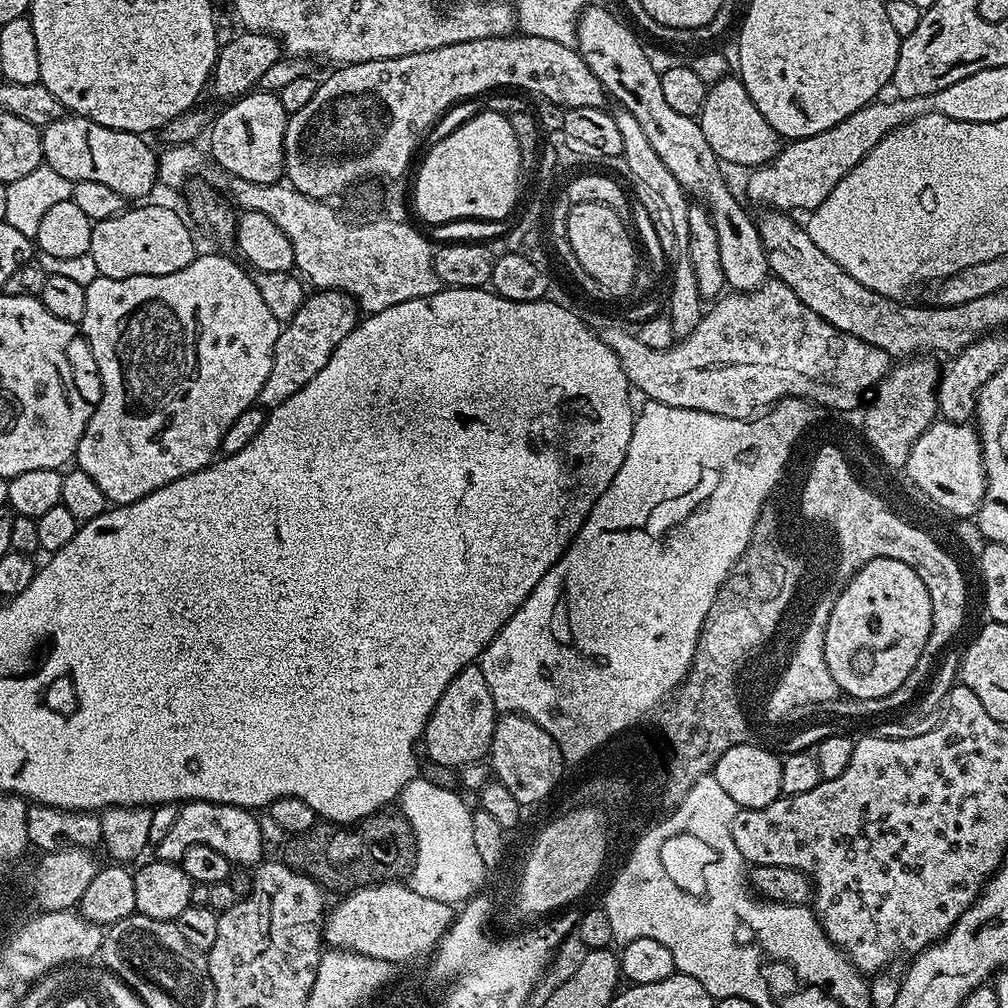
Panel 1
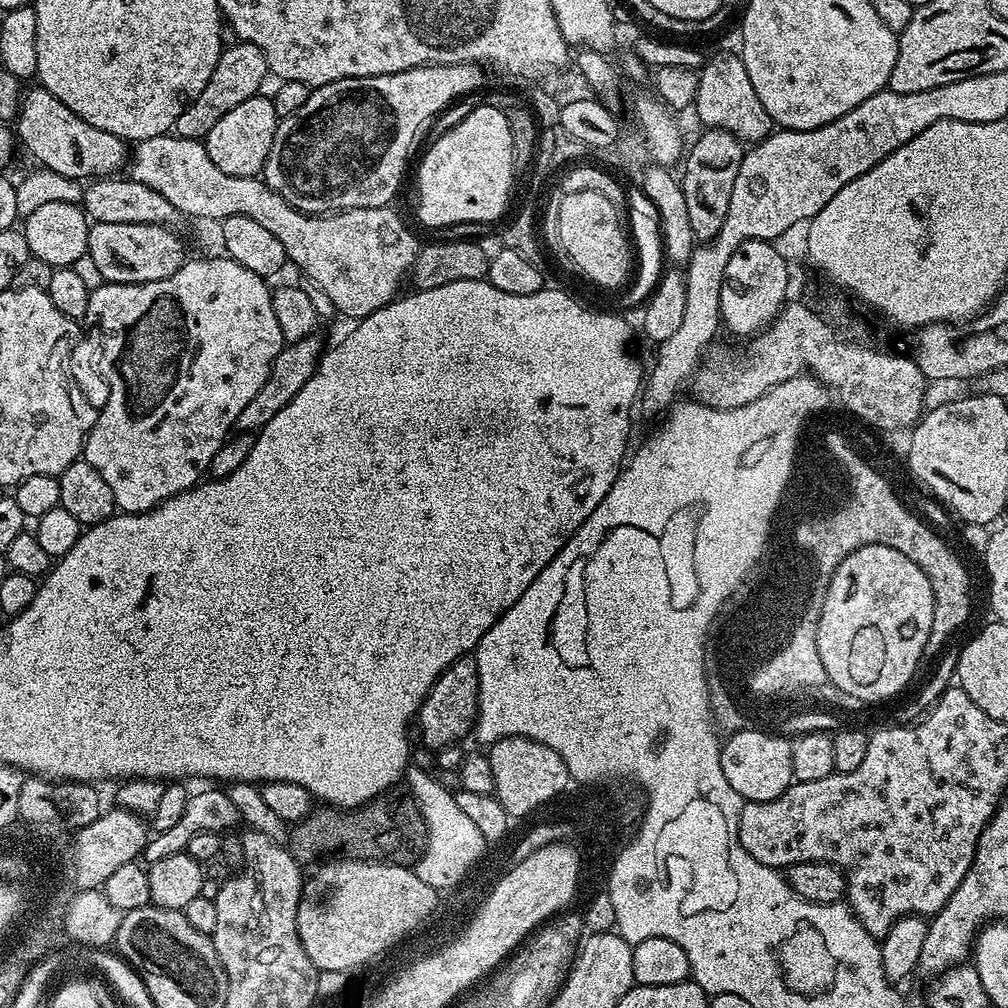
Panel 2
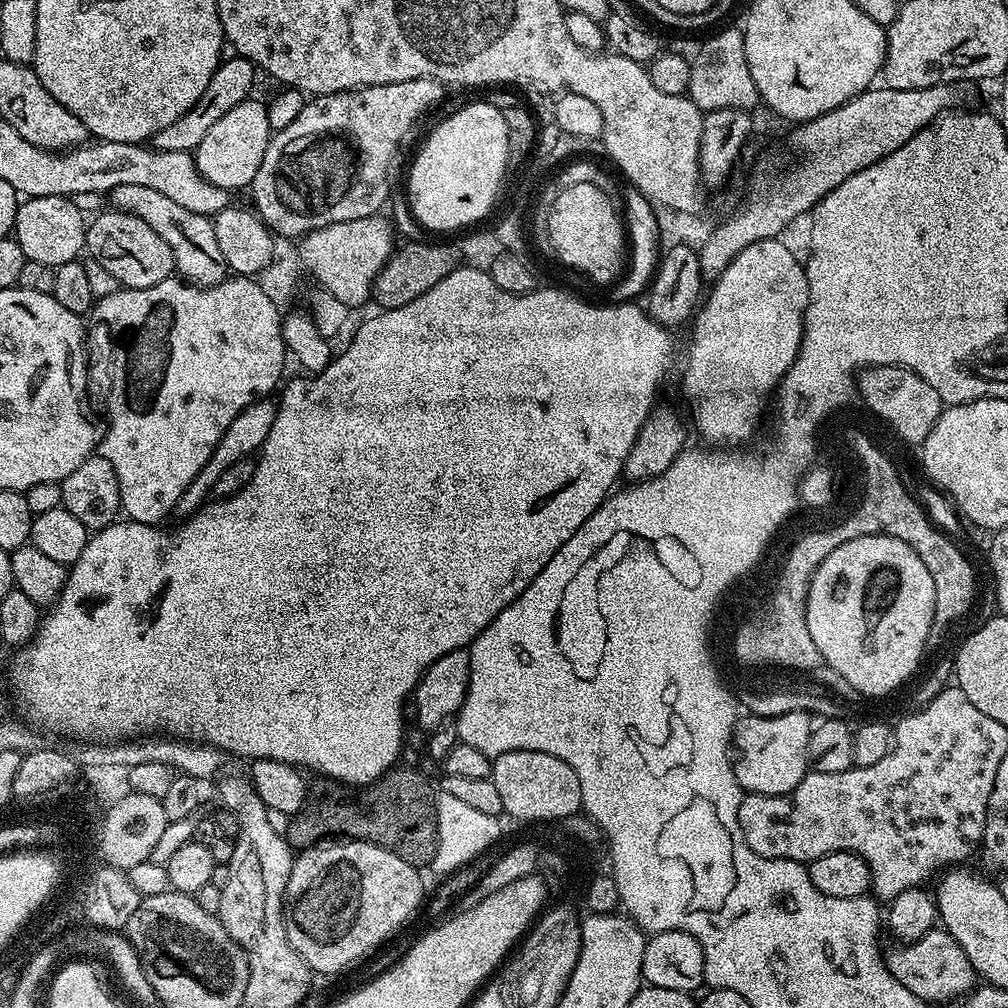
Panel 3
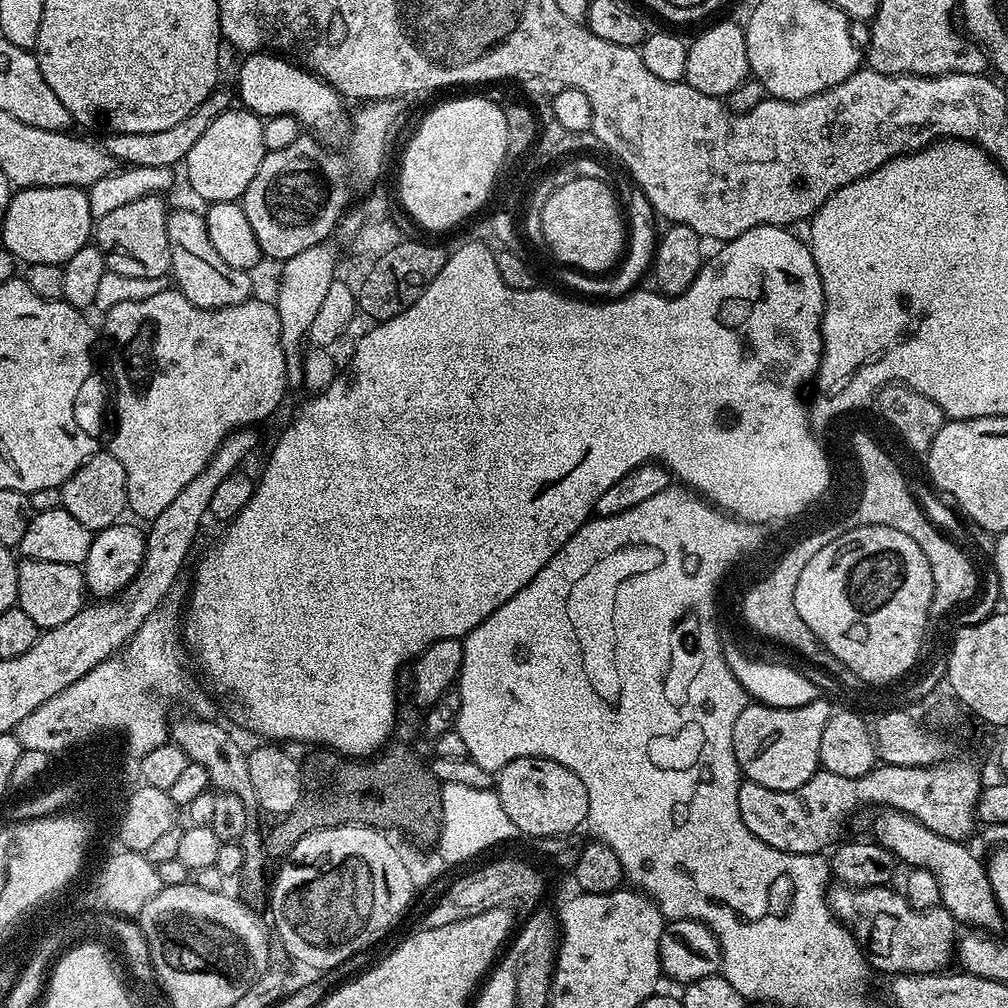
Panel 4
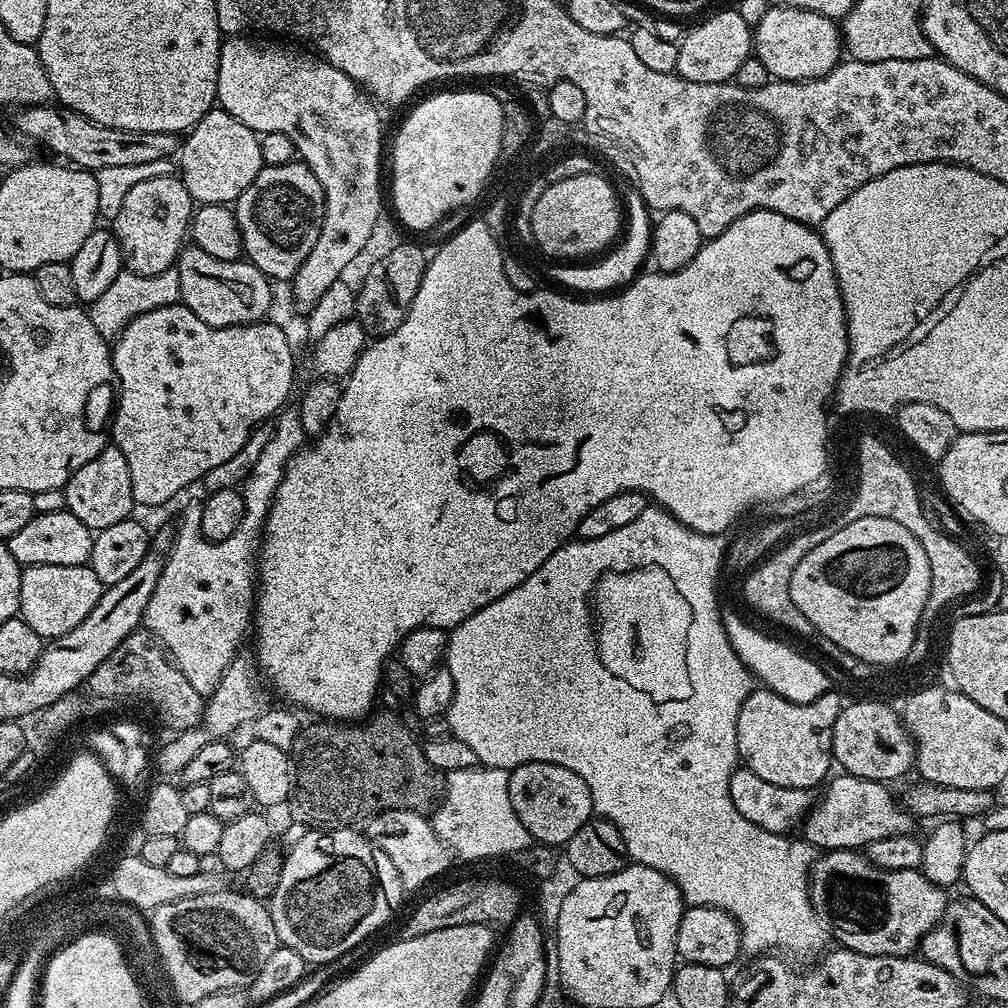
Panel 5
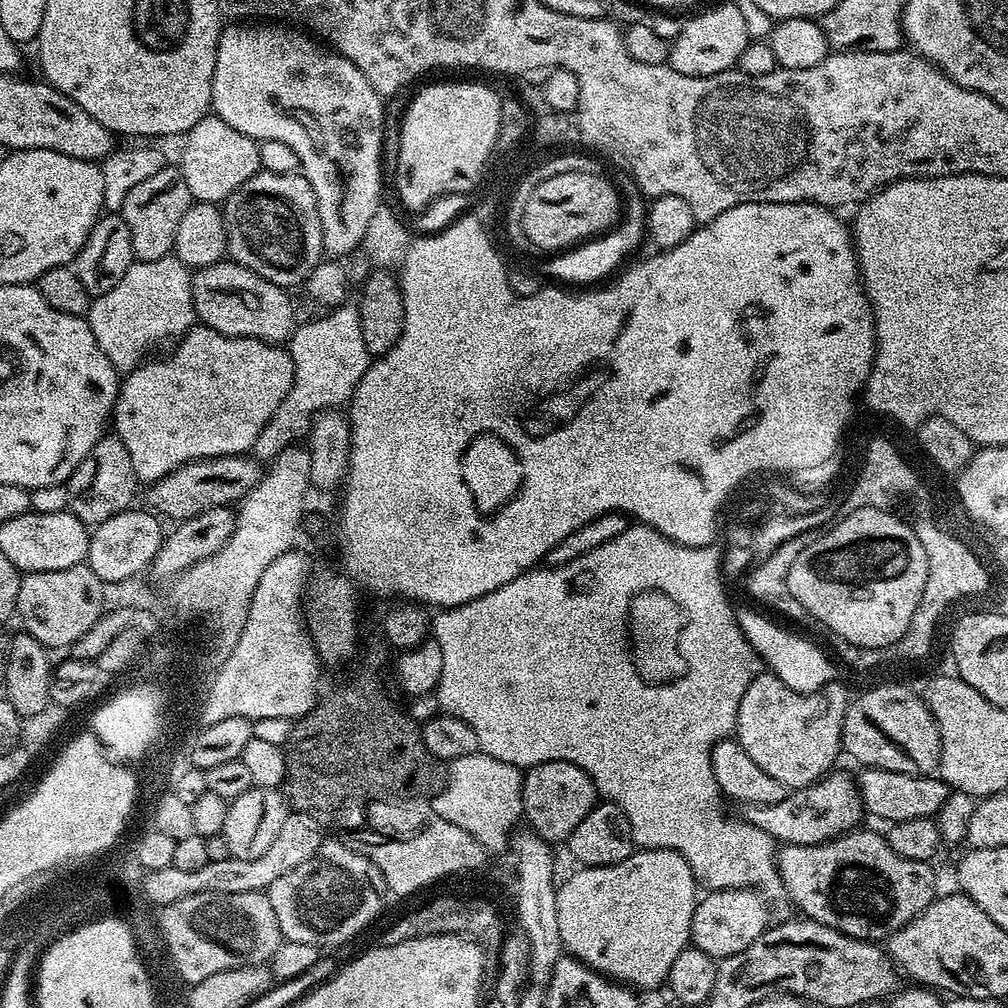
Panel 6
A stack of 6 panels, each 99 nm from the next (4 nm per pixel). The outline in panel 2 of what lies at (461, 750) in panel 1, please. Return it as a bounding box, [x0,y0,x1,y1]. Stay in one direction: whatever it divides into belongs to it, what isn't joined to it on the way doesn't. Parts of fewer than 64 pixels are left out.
[420,655,478,750]

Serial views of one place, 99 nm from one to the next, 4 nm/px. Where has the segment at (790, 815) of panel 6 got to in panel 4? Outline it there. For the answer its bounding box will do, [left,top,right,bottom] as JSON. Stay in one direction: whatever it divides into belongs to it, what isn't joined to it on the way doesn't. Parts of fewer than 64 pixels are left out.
[871,810,1002,930]

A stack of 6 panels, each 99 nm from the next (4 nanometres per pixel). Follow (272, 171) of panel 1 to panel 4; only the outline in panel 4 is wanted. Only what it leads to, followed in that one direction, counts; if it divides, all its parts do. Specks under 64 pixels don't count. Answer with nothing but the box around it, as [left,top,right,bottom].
[183,106,265,204]

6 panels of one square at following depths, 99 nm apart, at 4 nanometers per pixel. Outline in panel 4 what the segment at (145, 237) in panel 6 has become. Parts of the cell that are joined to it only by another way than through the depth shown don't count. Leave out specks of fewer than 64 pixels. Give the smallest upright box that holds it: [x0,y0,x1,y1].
[94,195,172,278]

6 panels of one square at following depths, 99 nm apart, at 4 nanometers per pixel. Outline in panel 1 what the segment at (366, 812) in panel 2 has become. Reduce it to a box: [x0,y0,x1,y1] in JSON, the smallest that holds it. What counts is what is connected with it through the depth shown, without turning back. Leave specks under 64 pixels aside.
[282,814,412,894]

